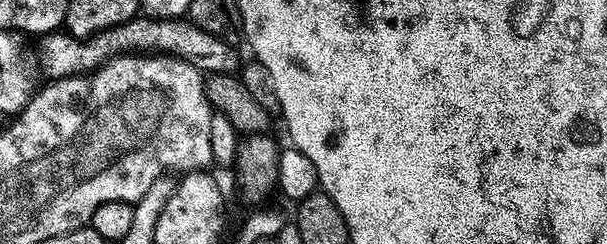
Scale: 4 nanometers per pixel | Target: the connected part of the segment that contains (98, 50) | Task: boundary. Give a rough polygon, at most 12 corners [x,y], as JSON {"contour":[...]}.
{"contour":[[136,18],[80,38],[38,37],[44,81],[116,56],[162,54],[234,73],[236,45],[190,19]]}

